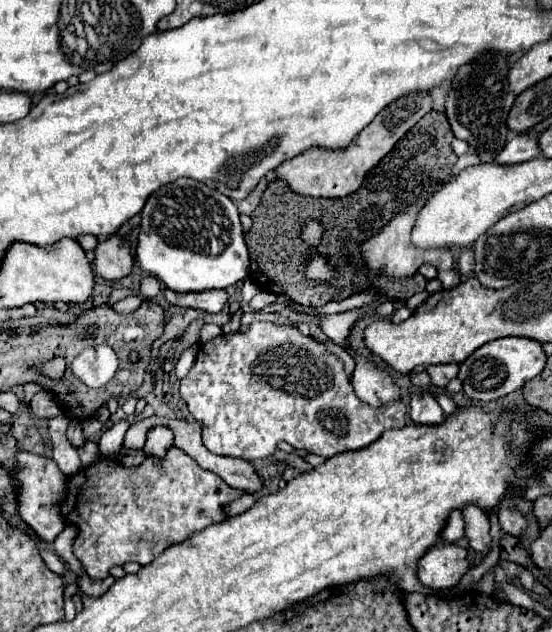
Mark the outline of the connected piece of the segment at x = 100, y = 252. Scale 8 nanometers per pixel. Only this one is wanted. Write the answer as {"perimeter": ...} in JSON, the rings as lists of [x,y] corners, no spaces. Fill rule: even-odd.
{"perimeter":[[[113,234],[95,248],[95,272],[105,280],[119,280],[131,274],[135,256],[127,236]]]}

